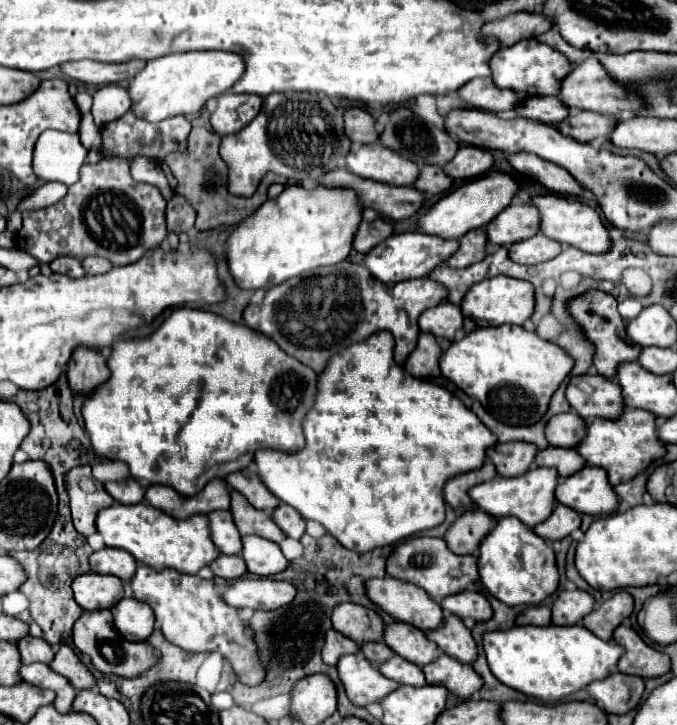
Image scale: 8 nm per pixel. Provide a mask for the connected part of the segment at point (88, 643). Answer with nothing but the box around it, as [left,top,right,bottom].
[73,610,155,678]

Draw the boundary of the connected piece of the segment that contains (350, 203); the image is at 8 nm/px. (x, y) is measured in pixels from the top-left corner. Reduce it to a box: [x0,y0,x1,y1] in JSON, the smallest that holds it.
[227,184,361,290]

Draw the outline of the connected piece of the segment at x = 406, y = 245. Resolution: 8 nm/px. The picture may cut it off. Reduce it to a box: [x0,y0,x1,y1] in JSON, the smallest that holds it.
[363,232,459,284]

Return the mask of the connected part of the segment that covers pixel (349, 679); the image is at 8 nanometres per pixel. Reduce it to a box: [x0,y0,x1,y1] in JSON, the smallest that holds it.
[337,654,399,706]

